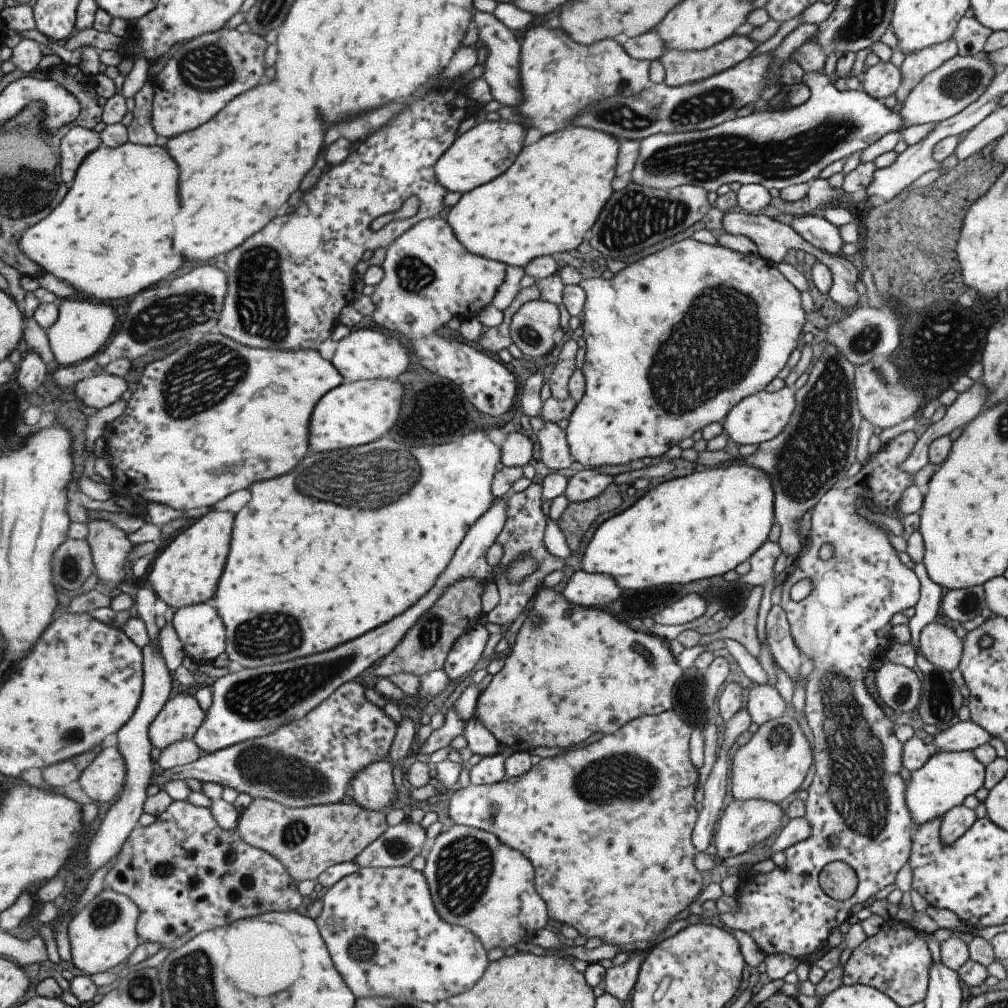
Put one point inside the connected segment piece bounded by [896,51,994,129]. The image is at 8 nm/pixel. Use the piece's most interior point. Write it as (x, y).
(949, 89)

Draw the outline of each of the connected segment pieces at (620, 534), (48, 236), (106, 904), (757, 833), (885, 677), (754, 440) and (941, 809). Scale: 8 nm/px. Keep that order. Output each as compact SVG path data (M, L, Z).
M729 464L729 466L717 466L699 470L683 477L677 477L665 480L645 492L634 504L627 509L607 518L602 522L593 533L593 536L585 552L583 552L580 570L588 573L608 574L615 579L621 590L637 590L659 584L685 584L691 580L701 580L701 578L711 578L711 576L721 576L729 570L733 570L738 564L741 564L767 541L771 525L775 522L773 508L774 492L772 491L769 477L765 472L754 468L749 464Z
M125 142L116 148L100 145L79 164L63 199L45 218L25 228L16 250L41 268L41 274L63 280L83 299L107 302L154 287L184 263L171 252L171 216L179 208L177 166L161 146Z
M102 889L79 912L76 912L67 924L70 961L73 966L90 976L111 971L120 962L126 962L140 943L135 932L138 915L137 908L129 898L113 890Z
M733 799L722 808L714 824L712 843L715 844L715 854L722 859L729 858L751 850L759 842L765 842L780 825L780 819L783 818L782 809L778 804L765 799Z
M881 659L874 666L877 694L895 713L909 712L919 703L921 682L911 668Z
M789 387L781 388L778 392L771 394L760 391L744 397L727 412L725 420L723 420L722 431L735 444L759 445L772 440L781 433L781 430L785 429L794 409L794 393Z
M971 751L935 752L929 756L921 768L910 771L909 782L904 784L905 806L915 826L921 826L933 818L942 818L951 808L961 805L965 797L975 794L983 785L984 774L984 767L975 759Z

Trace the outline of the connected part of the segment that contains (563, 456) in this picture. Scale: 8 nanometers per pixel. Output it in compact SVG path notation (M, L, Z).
M543 421L543 428L533 435L539 443L539 455L545 468L559 471L570 467L573 459L566 444L566 435L556 423Z

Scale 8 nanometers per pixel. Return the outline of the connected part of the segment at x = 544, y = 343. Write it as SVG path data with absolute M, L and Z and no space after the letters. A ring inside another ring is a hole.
M538 299L523 304L511 318L511 343L531 360L547 355L554 346L553 333L559 325L556 307Z

